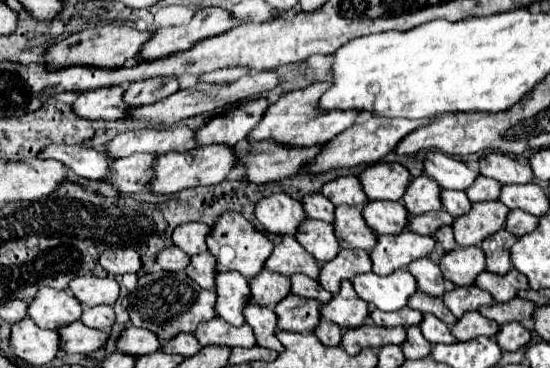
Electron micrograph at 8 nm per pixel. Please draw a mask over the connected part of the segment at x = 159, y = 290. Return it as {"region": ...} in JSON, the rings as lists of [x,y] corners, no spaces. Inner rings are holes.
{"region":[[[152,272],[138,280],[138,288],[130,298],[128,314],[134,326],[152,330],[160,340],[170,340],[180,332],[194,332],[200,322],[216,318],[214,312],[214,292],[204,290],[194,280],[186,276],[186,272]]]}

